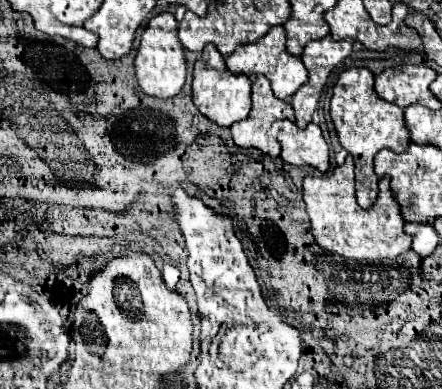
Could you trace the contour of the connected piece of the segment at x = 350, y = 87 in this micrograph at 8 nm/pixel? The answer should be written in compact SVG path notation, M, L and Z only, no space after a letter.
M349 68L345 70L331 96L331 120L337 130L339 144L355 158L355 190L357 202L361 208L371 208L377 198L377 174L373 170L373 156L387 148L397 154L409 148L409 132L403 122L403 110L395 104L381 100L373 90L373 74L367 68Z

